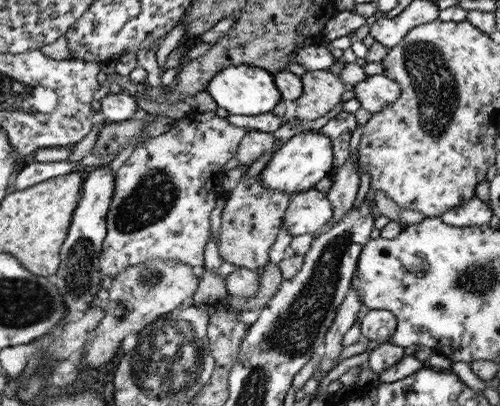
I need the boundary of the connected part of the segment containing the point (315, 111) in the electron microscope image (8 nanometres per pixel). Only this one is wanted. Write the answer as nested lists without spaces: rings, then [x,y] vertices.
[[[308,70],[301,76],[302,96],[296,100],[298,119],[314,121],[320,119],[340,105],[344,82],[330,70]]]

